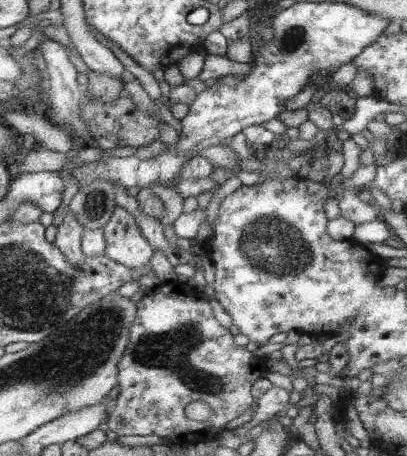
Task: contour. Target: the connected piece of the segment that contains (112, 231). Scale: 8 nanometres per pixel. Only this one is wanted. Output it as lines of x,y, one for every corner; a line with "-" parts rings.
117,205
108,223
103,226
103,231
107,242
104,253
106,256
130,269
138,270
140,274
143,274
143,270
149,269
149,261
154,254
154,247
142,236
133,213

